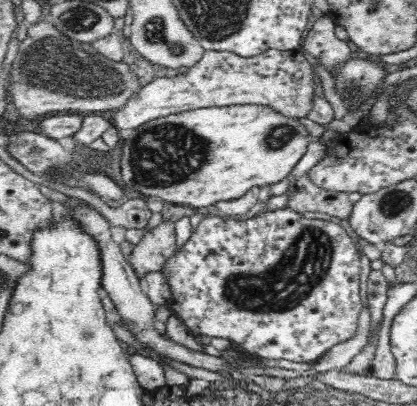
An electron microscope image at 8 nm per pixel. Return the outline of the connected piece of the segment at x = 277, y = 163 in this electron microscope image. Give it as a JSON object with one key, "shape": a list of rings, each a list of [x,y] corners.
{"shape":[[[237,104],[233,107],[199,108],[198,110],[162,116],[160,119],[145,122],[145,125],[135,129],[133,135],[124,141],[123,156],[121,157],[121,170],[124,182],[130,188],[138,191],[145,199],[165,200],[174,206],[184,207],[194,212],[196,210],[204,211],[207,207],[216,205],[219,201],[241,199],[249,190],[257,190],[258,188],[281,182],[281,180],[289,176],[295,165],[303,158],[303,155],[307,152],[307,147],[311,144],[312,136],[305,129],[305,125],[301,124],[299,118],[294,116],[291,118],[290,116],[277,113],[277,110],[265,107],[265,105]]]}

